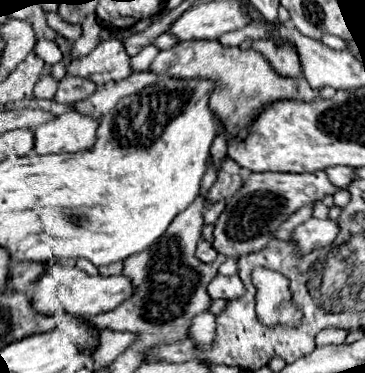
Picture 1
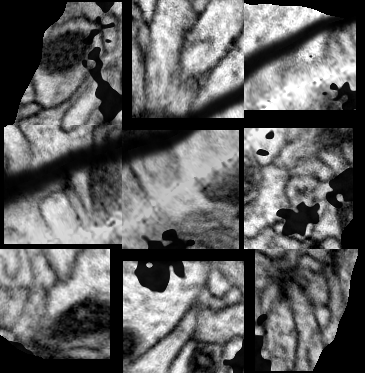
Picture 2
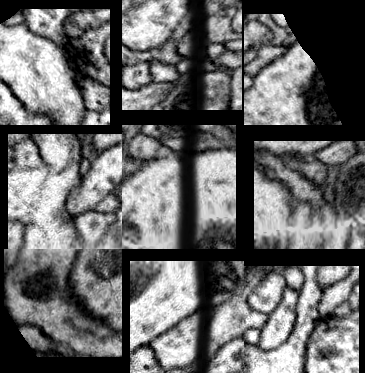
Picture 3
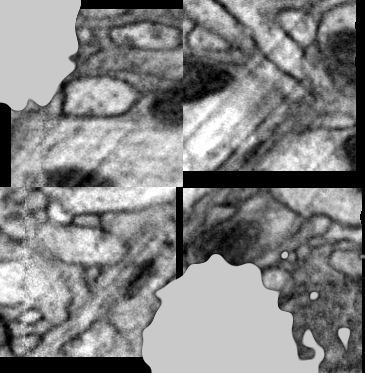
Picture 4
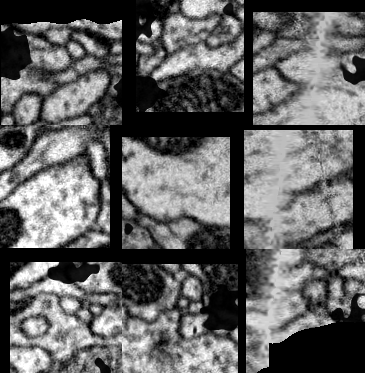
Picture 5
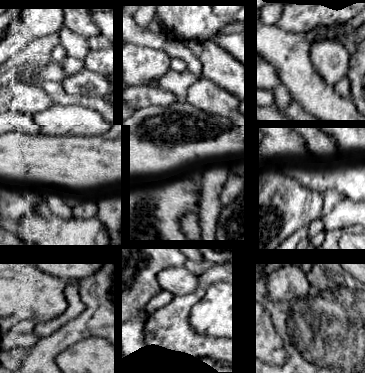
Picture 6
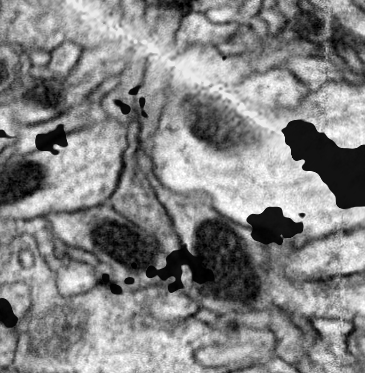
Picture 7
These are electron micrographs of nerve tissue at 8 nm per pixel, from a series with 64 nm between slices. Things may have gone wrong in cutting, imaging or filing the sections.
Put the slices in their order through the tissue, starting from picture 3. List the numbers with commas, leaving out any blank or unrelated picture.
3, 4, 6, 1, 5, 7, 2

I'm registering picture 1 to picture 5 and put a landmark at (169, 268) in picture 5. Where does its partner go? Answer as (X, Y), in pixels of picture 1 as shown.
(215, 227)

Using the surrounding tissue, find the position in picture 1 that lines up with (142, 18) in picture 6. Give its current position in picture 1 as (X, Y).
(87, 19)

